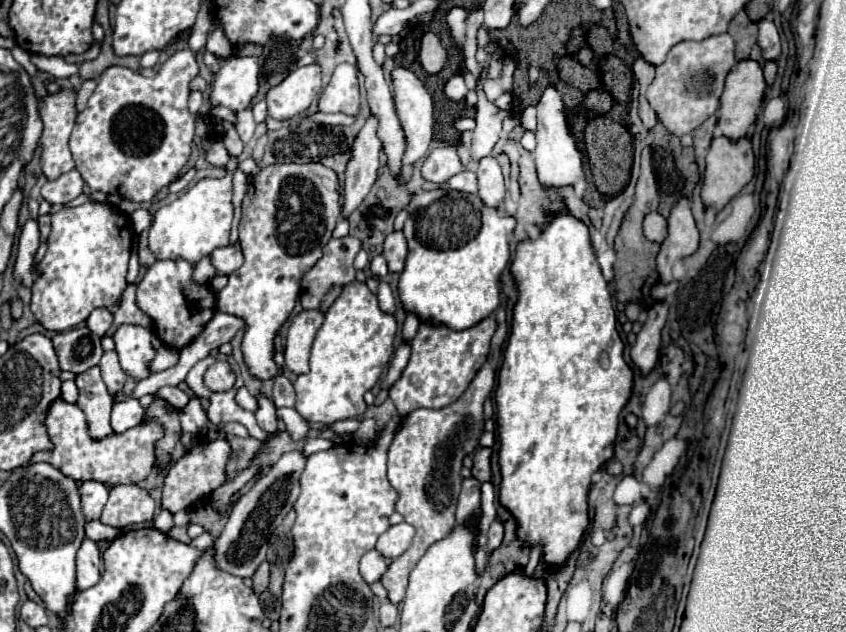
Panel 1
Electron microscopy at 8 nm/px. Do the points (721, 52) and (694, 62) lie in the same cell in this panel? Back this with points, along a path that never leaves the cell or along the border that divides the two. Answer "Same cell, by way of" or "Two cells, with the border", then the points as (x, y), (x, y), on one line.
Same cell, by way of (707, 61)

